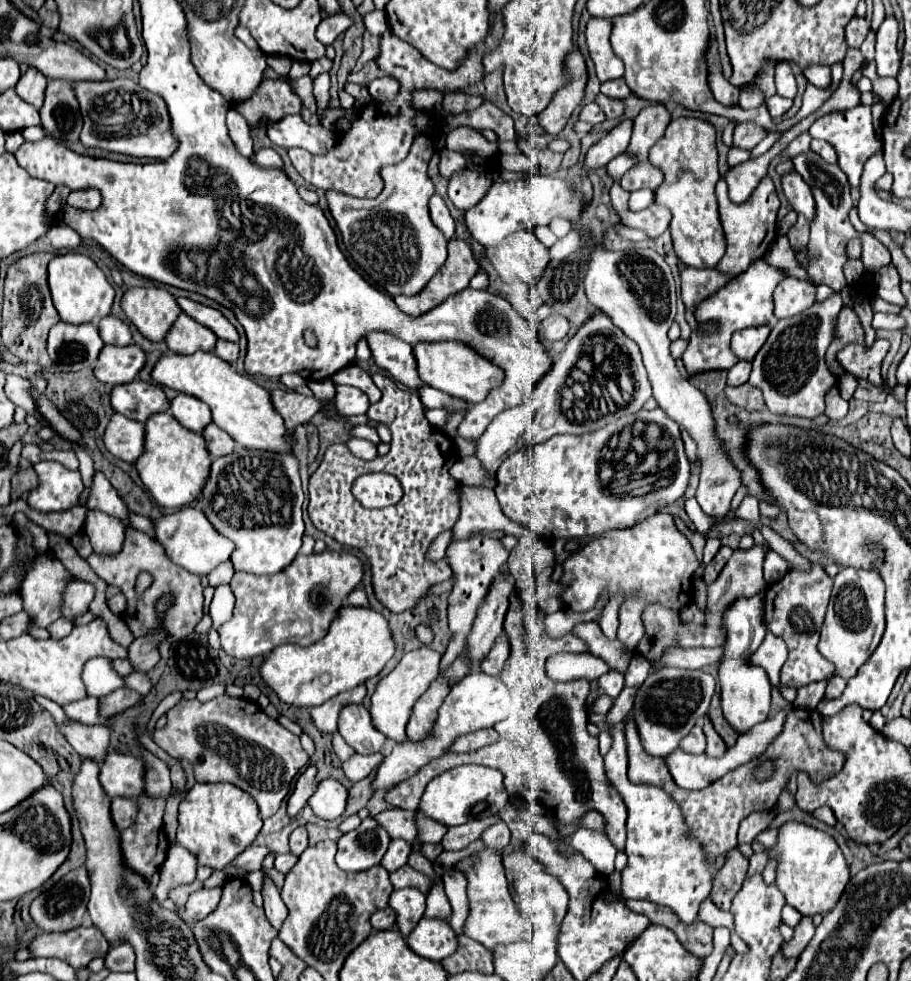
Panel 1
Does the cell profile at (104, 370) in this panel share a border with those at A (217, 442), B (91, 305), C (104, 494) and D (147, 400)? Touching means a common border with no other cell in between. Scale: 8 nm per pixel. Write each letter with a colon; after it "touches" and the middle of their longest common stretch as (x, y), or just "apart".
A: apart
B: apart
C: apart
D: touches (125, 383)

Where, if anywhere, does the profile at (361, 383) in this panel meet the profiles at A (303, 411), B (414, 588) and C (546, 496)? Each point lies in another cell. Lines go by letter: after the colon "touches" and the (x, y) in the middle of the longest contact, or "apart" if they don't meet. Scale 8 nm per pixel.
A: apart
B: touches (378, 388)
C: apart

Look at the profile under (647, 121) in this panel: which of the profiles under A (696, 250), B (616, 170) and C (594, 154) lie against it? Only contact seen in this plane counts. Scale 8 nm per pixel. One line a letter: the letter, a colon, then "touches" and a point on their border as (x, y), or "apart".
A: touches (657, 140)
B: touches (633, 154)
C: touches (631, 135)

